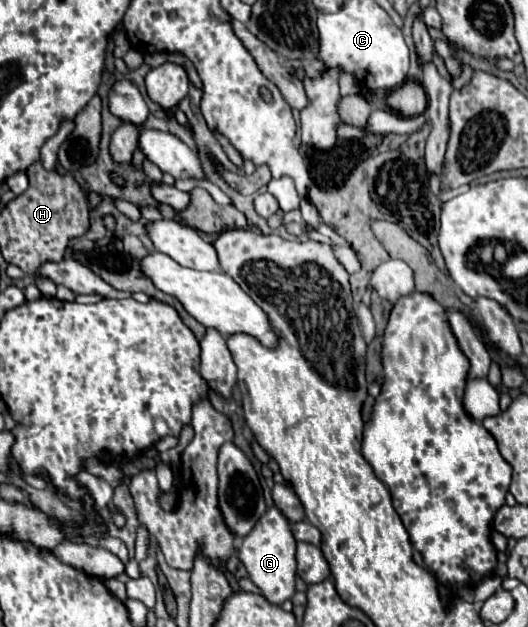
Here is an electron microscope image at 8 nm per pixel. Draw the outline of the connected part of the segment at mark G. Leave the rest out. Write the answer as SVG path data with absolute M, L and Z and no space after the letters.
M275 506L269 508L259 518L255 528L241 540L241 544L237 542L237 556L241 558L243 566L247 568L251 580L259 586L259 590L271 604L283 604L296 592L297 562L295 555L296 540L291 532L291 524Z

